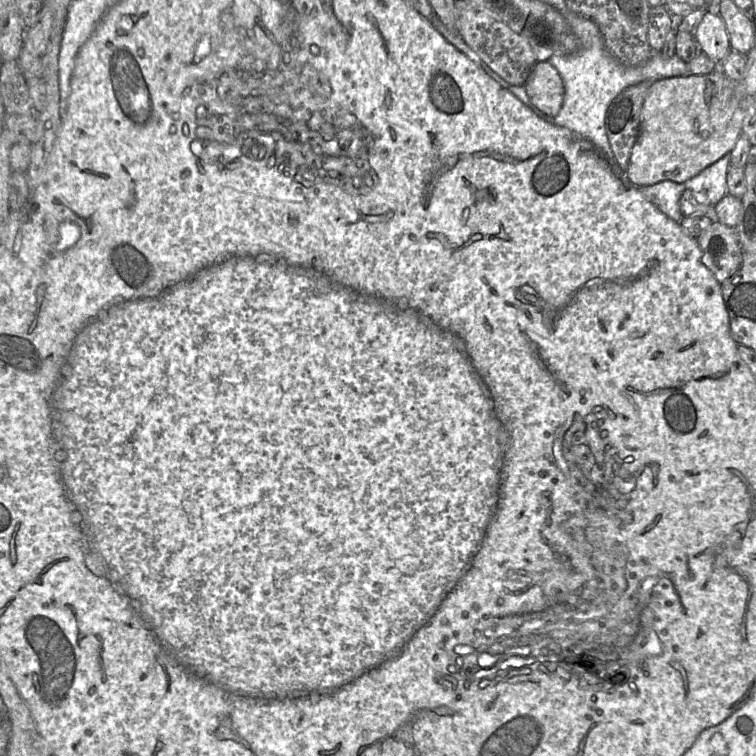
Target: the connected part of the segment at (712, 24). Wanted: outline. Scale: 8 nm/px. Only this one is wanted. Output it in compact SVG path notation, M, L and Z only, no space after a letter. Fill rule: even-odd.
M716 12L705 13L695 27L694 38L700 52L716 62L722 62L731 50L727 29Z

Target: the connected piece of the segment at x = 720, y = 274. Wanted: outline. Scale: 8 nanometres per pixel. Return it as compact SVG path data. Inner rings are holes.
M716 221L696 238L702 250L702 261L721 283L733 276L743 261L743 250L735 228Z

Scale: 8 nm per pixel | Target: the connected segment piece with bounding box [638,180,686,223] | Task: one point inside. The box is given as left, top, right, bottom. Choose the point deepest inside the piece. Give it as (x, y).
(665, 195)

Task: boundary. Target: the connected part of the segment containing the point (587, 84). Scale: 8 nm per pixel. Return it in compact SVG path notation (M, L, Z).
M569 10L564 13L564 16L579 37L581 49L577 53L553 55L547 60L559 72L563 80L564 100L559 113L554 118L546 119L589 140L606 158L614 160L605 130L606 112L611 101L625 88L643 81L686 76L688 65L676 54L664 57L659 51L653 52L650 59L642 65L624 65L607 52L599 27L594 21Z

